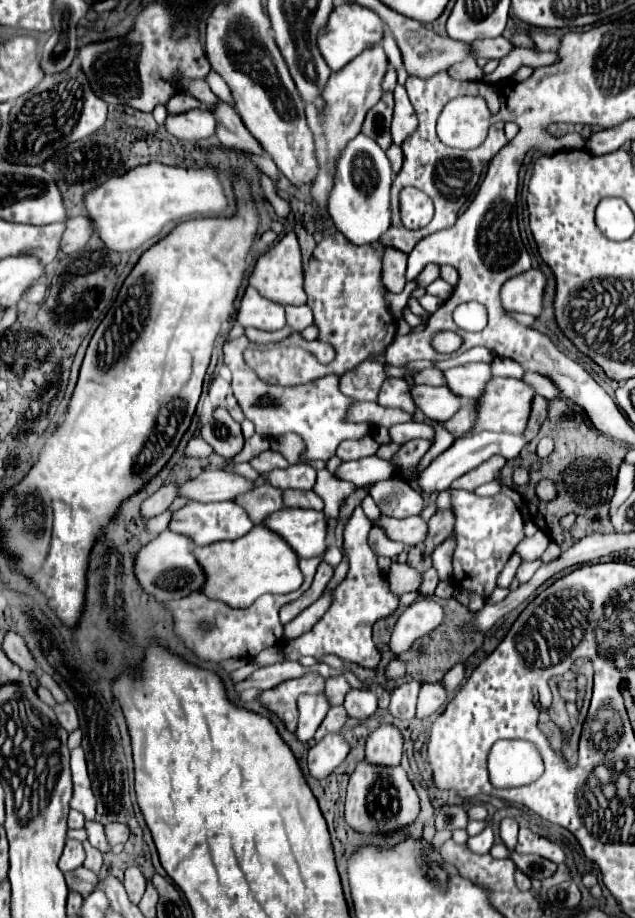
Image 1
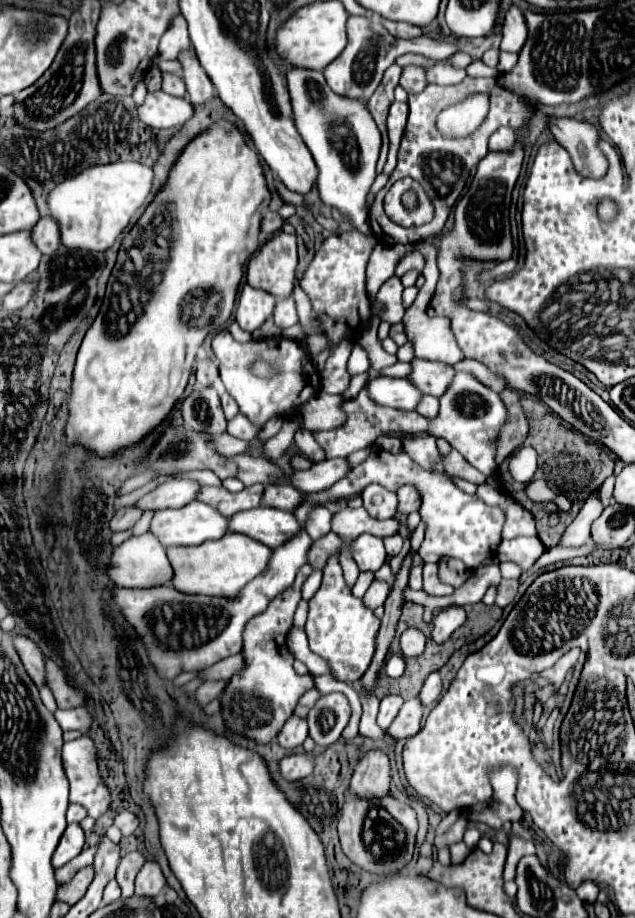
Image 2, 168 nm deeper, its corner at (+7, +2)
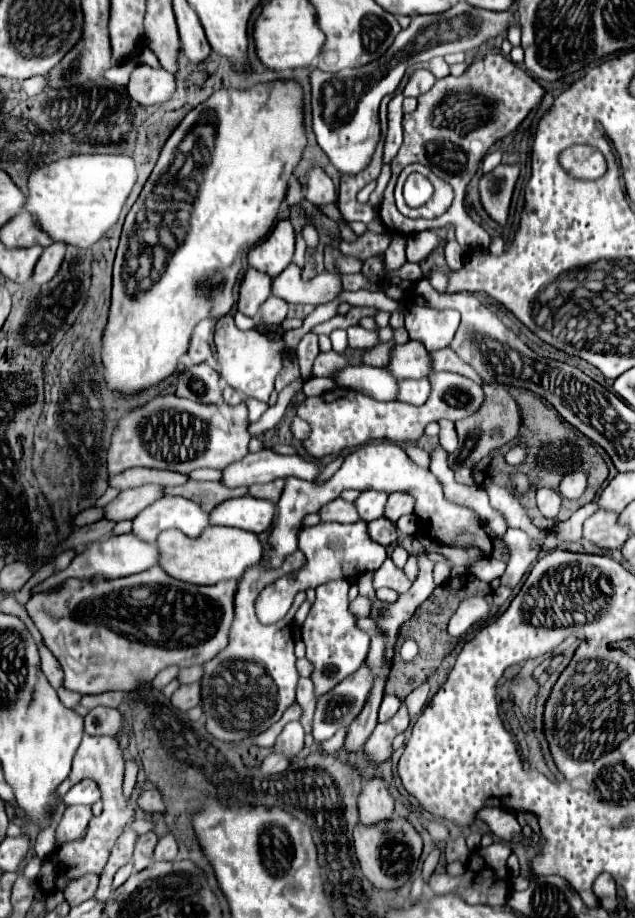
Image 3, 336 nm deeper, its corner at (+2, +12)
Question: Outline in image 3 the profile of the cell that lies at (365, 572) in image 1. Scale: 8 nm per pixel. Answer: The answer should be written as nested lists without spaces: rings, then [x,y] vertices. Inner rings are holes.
[[[335,579],[319,585],[315,605],[311,607],[301,627],[301,639],[307,647],[307,659],[315,665],[311,679],[315,683],[317,697],[331,691],[331,687],[335,687],[347,675],[357,671],[369,653],[369,635],[357,627],[357,615],[353,615],[353,611],[349,609],[347,591],[347,579]]]

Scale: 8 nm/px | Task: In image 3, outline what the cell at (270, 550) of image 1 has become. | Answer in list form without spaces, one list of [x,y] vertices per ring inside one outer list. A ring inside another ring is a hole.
[[[209,527],[199,539],[191,539],[181,531],[163,531],[157,539],[159,551],[163,551],[163,559],[159,565],[179,581],[195,583],[195,585],[215,585],[223,579],[241,577],[249,567],[257,565],[263,557],[263,545],[259,537],[245,529],[233,527]]]

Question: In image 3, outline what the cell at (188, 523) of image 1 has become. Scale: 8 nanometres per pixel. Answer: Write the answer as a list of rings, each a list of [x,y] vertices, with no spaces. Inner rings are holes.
[[[165,495],[159,503],[145,507],[133,519],[133,533],[149,543],[157,541],[157,535],[165,529],[179,529],[189,537],[199,537],[203,529],[211,527],[209,515],[191,499]]]

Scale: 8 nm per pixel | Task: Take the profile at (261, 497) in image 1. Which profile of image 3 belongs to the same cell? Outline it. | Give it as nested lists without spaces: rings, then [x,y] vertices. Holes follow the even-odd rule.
[[[187,481],[185,485],[179,487],[167,487],[167,495],[181,495],[185,499],[191,499],[199,503],[203,511],[211,513],[219,503],[227,499],[249,495],[249,489],[247,487],[229,489],[223,483],[213,483],[213,481]]]

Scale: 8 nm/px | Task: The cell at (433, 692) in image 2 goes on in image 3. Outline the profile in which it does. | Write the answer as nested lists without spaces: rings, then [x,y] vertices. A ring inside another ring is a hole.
[[[425,681],[425,683],[421,683],[413,693],[407,695],[405,703],[407,703],[407,707],[409,707],[409,711],[411,711],[413,717],[425,707],[427,697],[429,697],[429,689],[431,689],[431,685],[429,685],[429,681]]]

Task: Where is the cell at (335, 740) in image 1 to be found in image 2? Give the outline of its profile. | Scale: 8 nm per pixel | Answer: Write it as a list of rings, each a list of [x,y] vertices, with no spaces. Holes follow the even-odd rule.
[[[288,755],[288,757],[282,757],[280,759],[280,775],[288,781],[298,781],[298,779],[304,779],[312,773],[314,769],[314,757],[312,755]]]

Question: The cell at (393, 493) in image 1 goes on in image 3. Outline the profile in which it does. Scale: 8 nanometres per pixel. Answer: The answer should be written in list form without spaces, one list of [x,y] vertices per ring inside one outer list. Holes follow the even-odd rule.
[[[363,491],[355,505],[359,505],[359,515],[363,515],[365,521],[373,521],[385,515],[385,505],[387,505],[389,493],[385,491]]]

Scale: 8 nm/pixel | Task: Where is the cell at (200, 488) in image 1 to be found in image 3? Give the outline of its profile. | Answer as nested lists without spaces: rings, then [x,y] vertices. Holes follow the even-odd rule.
[[[143,485],[143,487],[135,487],[135,489],[125,489],[115,497],[115,501],[105,505],[105,517],[113,519],[113,521],[133,519],[139,511],[143,511],[147,505],[159,501],[161,497],[165,497],[163,485]]]

